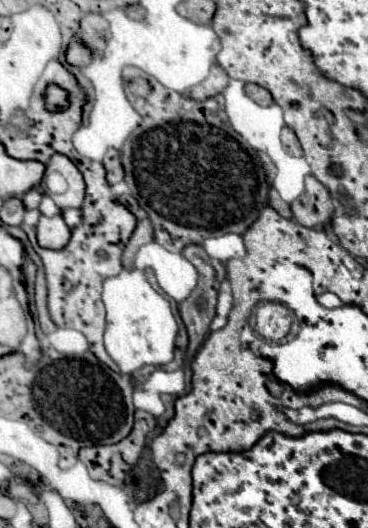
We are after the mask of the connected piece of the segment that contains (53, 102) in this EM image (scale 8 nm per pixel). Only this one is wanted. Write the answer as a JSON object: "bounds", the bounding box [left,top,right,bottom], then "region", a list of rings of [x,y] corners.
{"bounds":[46,85,68,111],"region":[[[50,85],[50,87],[48,87],[48,91],[46,91],[46,105],[48,105],[48,109],[50,109],[50,111],[66,109],[66,107],[68,107],[66,93],[64,93],[60,87]]]}

